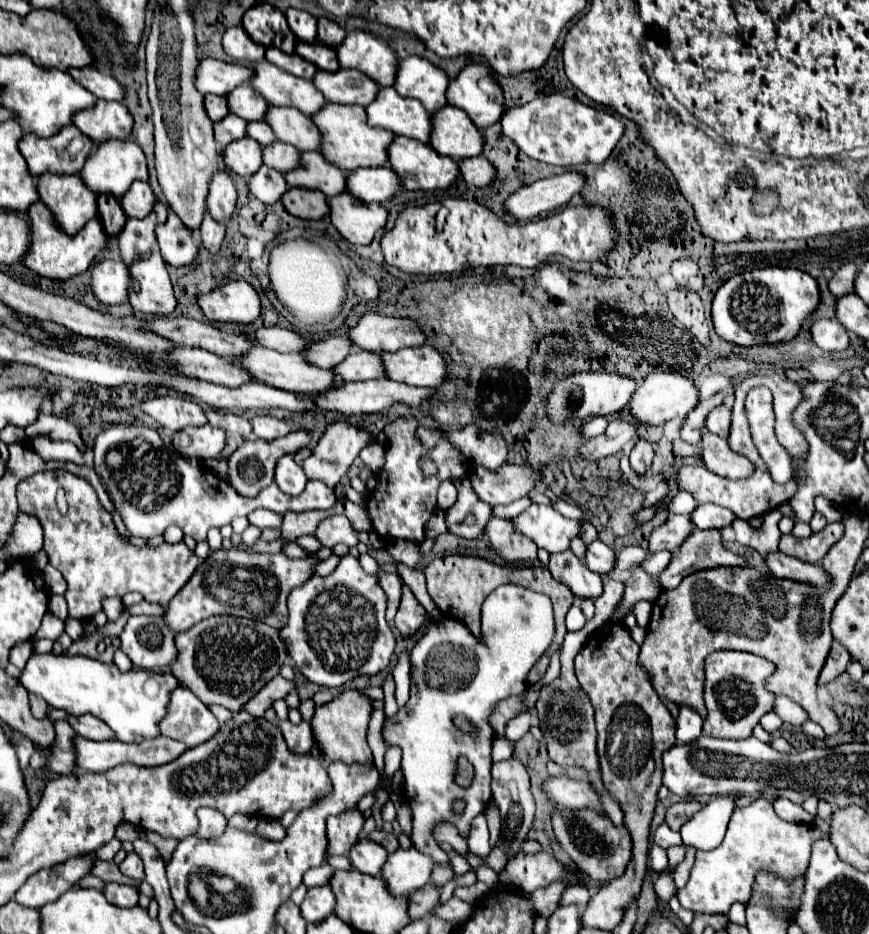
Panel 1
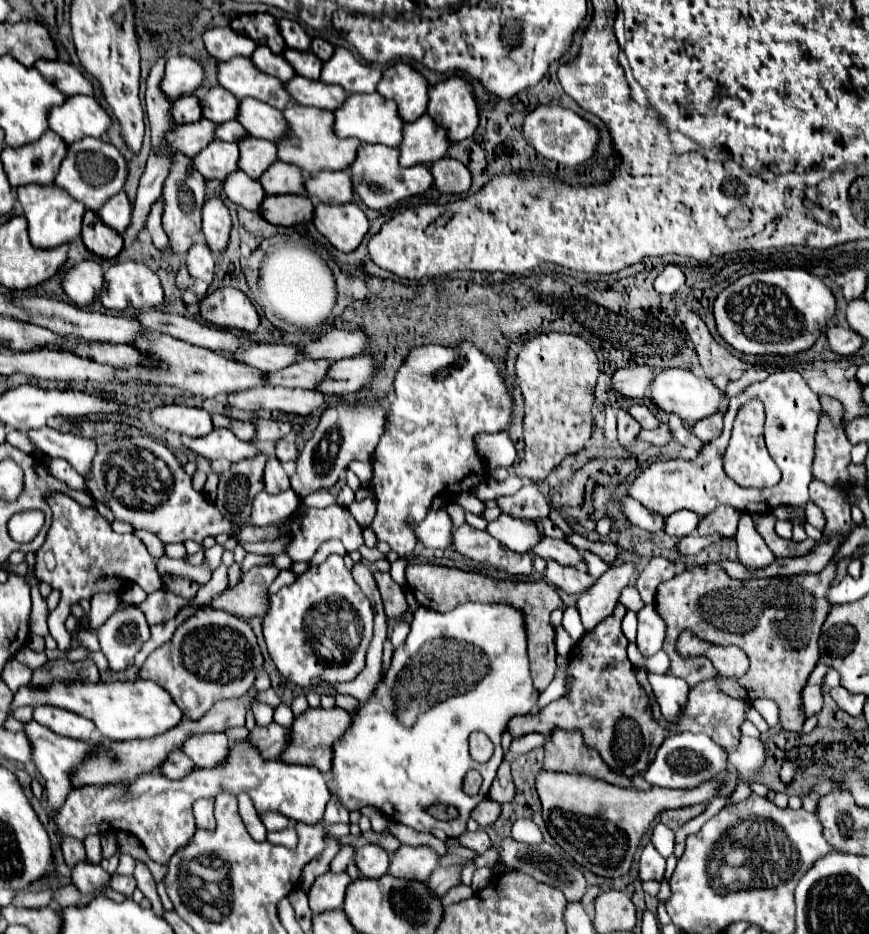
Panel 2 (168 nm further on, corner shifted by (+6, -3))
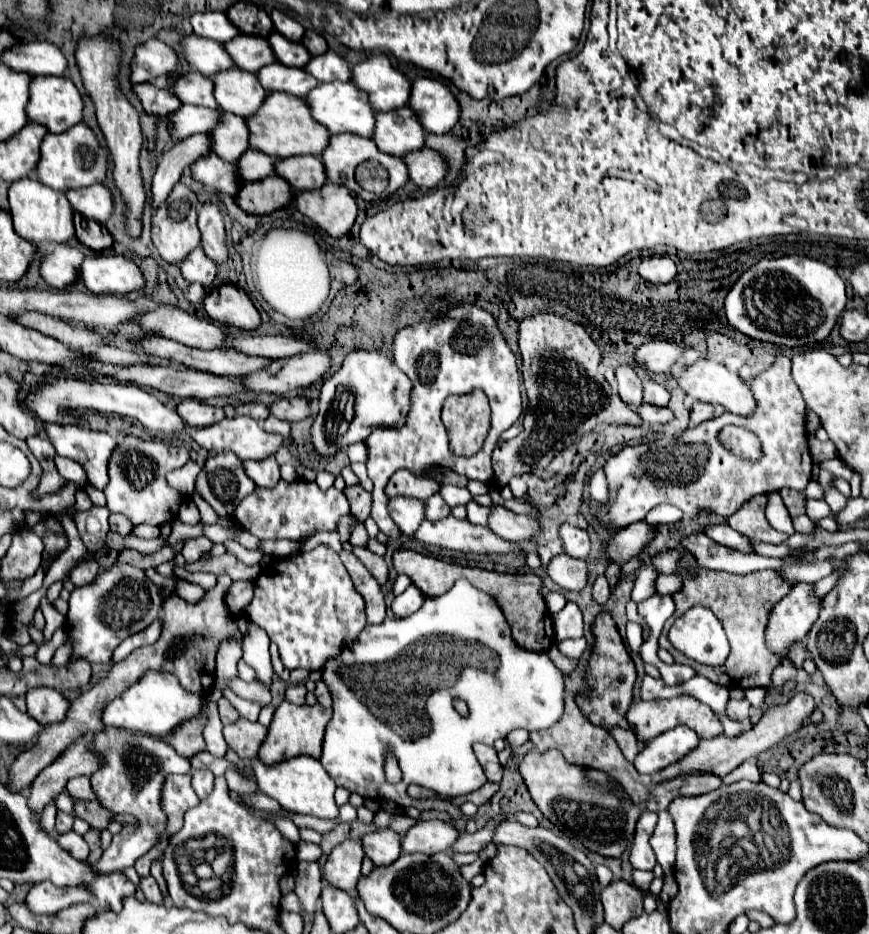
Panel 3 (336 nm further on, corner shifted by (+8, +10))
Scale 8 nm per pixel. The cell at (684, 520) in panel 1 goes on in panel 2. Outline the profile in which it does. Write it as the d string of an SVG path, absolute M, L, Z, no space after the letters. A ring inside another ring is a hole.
M625 563L621 567L611 567L601 575L593 587L589 587L577 601L583 627L588 631L595 628L601 619L613 613L621 591L629 585L631 577L637 575L637 565Z

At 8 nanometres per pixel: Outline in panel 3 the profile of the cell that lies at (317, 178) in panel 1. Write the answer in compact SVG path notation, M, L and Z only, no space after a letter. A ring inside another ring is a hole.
M249 150L239 158L239 176L243 176L245 182L257 182L271 174L275 174L275 160L267 158L267 154L259 150Z

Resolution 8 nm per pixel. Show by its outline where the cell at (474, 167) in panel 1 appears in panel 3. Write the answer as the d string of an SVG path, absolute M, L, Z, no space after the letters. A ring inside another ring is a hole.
M421 148L413 150L405 156L405 162L409 166L409 178L419 186L437 186L449 172L447 160L433 148Z

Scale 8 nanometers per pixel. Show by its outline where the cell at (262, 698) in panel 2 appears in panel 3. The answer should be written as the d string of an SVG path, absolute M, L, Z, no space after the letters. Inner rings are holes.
M237 678L237 680L235 680L235 686L231 686L231 690L233 690L235 694L239 694L241 698L253 700L253 702L257 702L257 704L261 704L261 706L265 706L265 704L271 702L269 686L263 684L263 682L259 682L259 680L253 680L251 684L247 684L247 682L243 682L241 678Z

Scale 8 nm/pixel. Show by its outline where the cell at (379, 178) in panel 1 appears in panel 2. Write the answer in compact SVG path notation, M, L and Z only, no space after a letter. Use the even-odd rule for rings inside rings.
M321 171L305 179L305 191L309 197L317 197L321 203L349 203L353 199L353 183L347 171Z

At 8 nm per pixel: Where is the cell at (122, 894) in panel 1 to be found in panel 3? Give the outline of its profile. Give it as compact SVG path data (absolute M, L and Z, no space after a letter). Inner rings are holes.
M69 832L69 834L59 834L57 836L57 842L59 846L63 846L63 850L67 850L73 858L81 860L81 862L87 862L89 858L89 846L87 842L83 840L83 836L75 834L75 832Z

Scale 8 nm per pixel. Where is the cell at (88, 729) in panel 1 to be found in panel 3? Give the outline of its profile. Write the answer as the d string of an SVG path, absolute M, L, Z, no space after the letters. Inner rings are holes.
M35 688L25 694L27 712L45 724L59 724L65 720L69 710L69 700L59 690L47 690L47 688Z

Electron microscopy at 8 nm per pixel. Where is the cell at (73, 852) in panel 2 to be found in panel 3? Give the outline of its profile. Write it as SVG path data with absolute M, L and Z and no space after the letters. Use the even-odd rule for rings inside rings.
M57 812L57 824L55 824L55 830L59 834L67 834L73 830L73 818L65 812Z

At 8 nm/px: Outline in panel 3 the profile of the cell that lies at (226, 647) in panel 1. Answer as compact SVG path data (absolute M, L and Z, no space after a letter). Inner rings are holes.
M219 576L215 588L207 590L205 596L191 604L185 602L183 598L179 598L177 594L171 594L165 602L163 602L163 632L161 638L151 644L151 646L143 646L135 652L131 652L125 660L117 662L111 672L101 678L91 690L87 690L85 694L81 694L77 700L71 702L71 710L67 714L67 722L55 724L55 726L47 726L47 730L43 730L43 738L39 738L39 742L25 750L11 766L11 780L9 780L9 788L13 792L21 792L25 790L35 776L49 766L71 742L75 742L79 736L83 734L91 734L91 732L99 732L103 730L101 724L101 712L103 706L119 696L131 682L135 682L135 678L143 676L143 670L163 670L163 672L171 672L179 678L179 684L191 692L191 694L209 694L211 686L215 684L215 656L219 652L219 646L223 640L241 640L241 630L237 628L237 622L233 618L233 614L229 612L229 606L225 602L227 590L233 584L233 580L229 576Z

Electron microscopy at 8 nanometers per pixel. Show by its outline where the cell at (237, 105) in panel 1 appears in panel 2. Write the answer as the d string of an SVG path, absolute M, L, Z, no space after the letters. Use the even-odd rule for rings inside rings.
M223 87L209 89L199 99L199 105L201 105L203 117L213 123L223 123L223 121L235 119L235 115L237 115L237 99Z

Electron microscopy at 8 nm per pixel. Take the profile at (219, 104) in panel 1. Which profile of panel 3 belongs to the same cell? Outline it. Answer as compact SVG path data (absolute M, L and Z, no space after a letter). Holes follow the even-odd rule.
M135 84L133 90L141 98L141 104L147 114L169 116L181 106L181 100L175 96L175 92L155 88L153 84Z

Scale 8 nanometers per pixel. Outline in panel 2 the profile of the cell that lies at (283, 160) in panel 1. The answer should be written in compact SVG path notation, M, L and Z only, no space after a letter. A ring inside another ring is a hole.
M245 137L239 143L239 169L245 171L251 179L259 179L259 175L277 161L277 147L273 141Z

